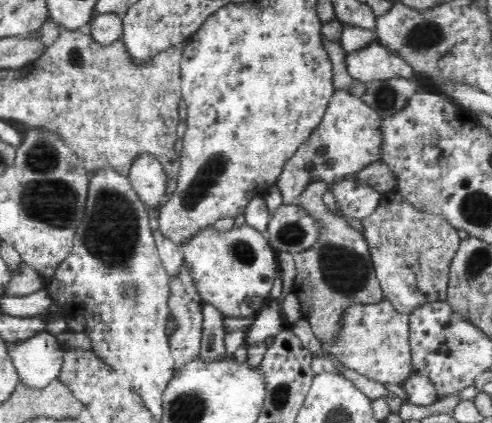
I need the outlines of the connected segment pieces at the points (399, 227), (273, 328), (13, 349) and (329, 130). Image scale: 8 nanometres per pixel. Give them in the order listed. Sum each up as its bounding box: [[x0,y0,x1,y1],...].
[[361,190,462,315],[242,297,282,350],[7,331,64,388],[276,91,382,202]]

